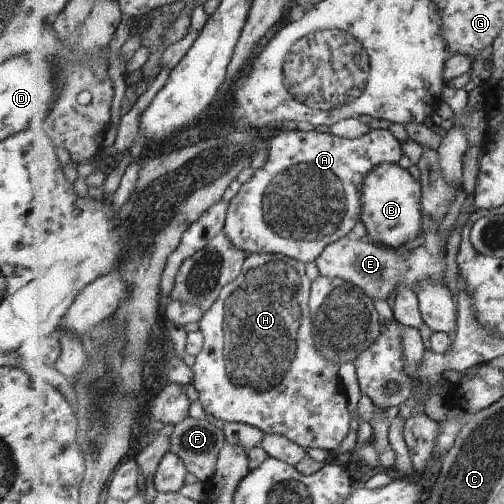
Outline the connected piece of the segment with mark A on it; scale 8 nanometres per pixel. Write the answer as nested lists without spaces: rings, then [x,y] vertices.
[[[373,129],[358,139],[342,139],[316,131],[277,131],[267,139],[268,159],[253,178],[240,187],[228,206],[224,233],[247,256],[273,253],[298,261],[311,262],[332,242],[351,234],[361,220],[364,180],[380,164],[401,160],[401,144],[388,130]]]

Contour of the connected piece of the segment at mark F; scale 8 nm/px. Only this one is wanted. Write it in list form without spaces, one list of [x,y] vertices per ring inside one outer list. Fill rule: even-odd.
[[[187,416],[175,424],[170,450],[181,455],[190,472],[205,482],[217,472],[220,454],[227,444],[225,431],[212,417]]]

